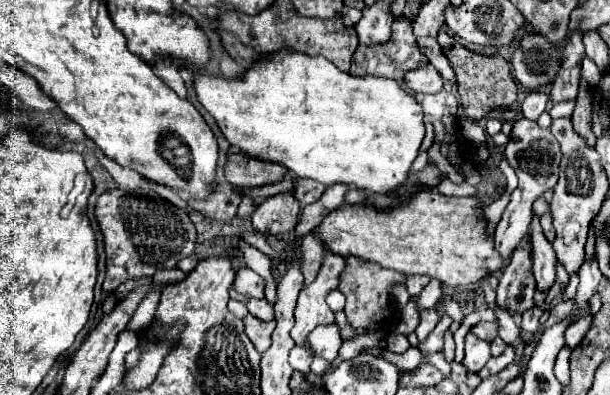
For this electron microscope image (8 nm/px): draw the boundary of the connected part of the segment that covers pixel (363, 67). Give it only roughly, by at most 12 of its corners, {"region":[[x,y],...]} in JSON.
{"region":[[395,18],[391,38],[379,46],[359,44],[349,72],[389,76],[427,64],[417,52],[411,22]]}

